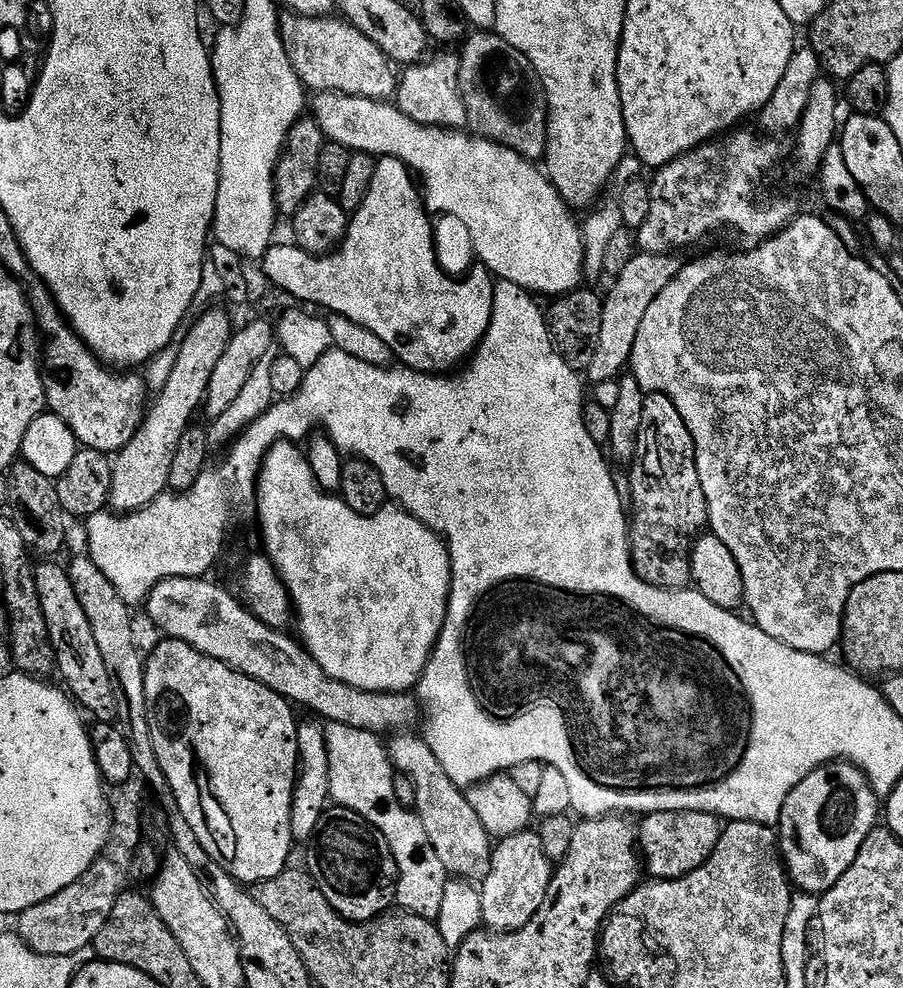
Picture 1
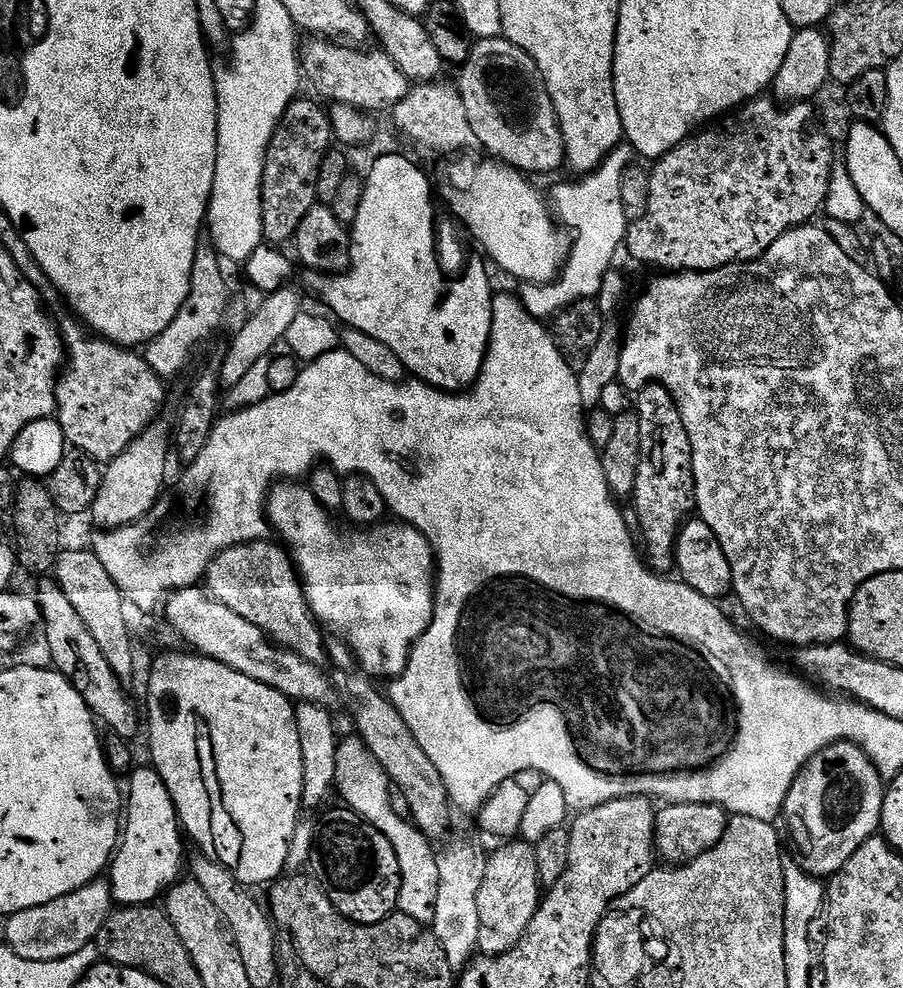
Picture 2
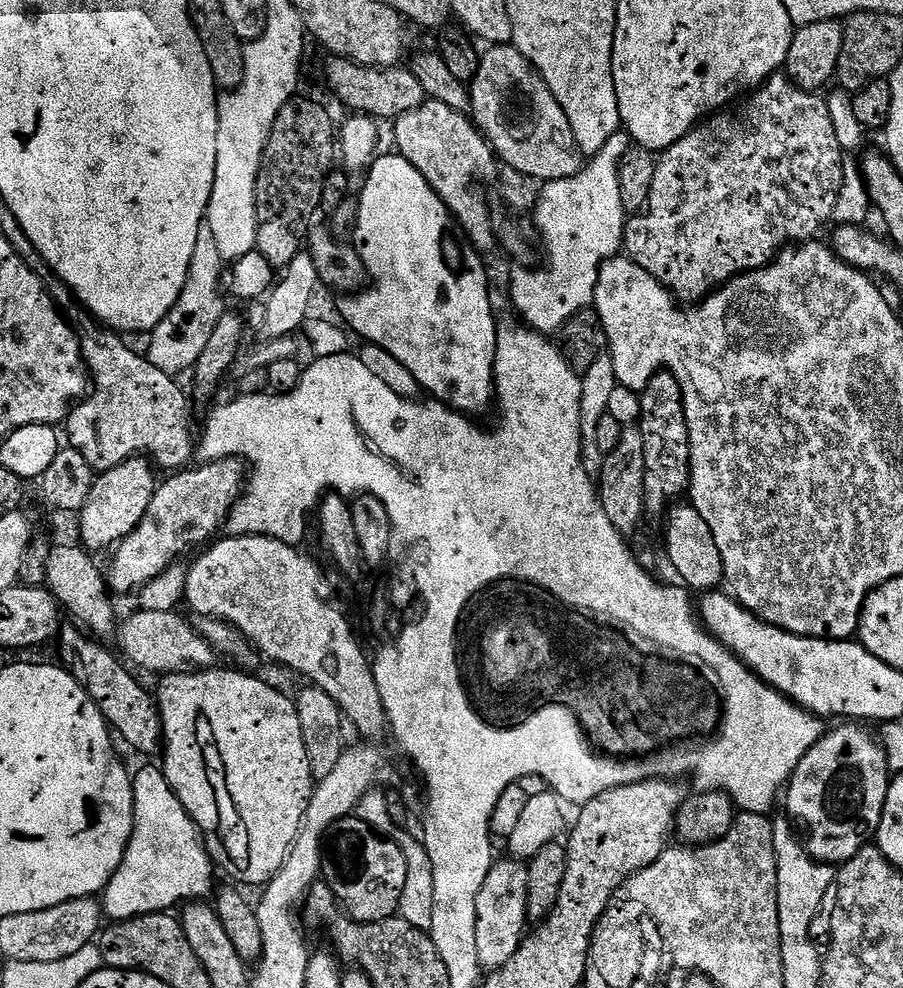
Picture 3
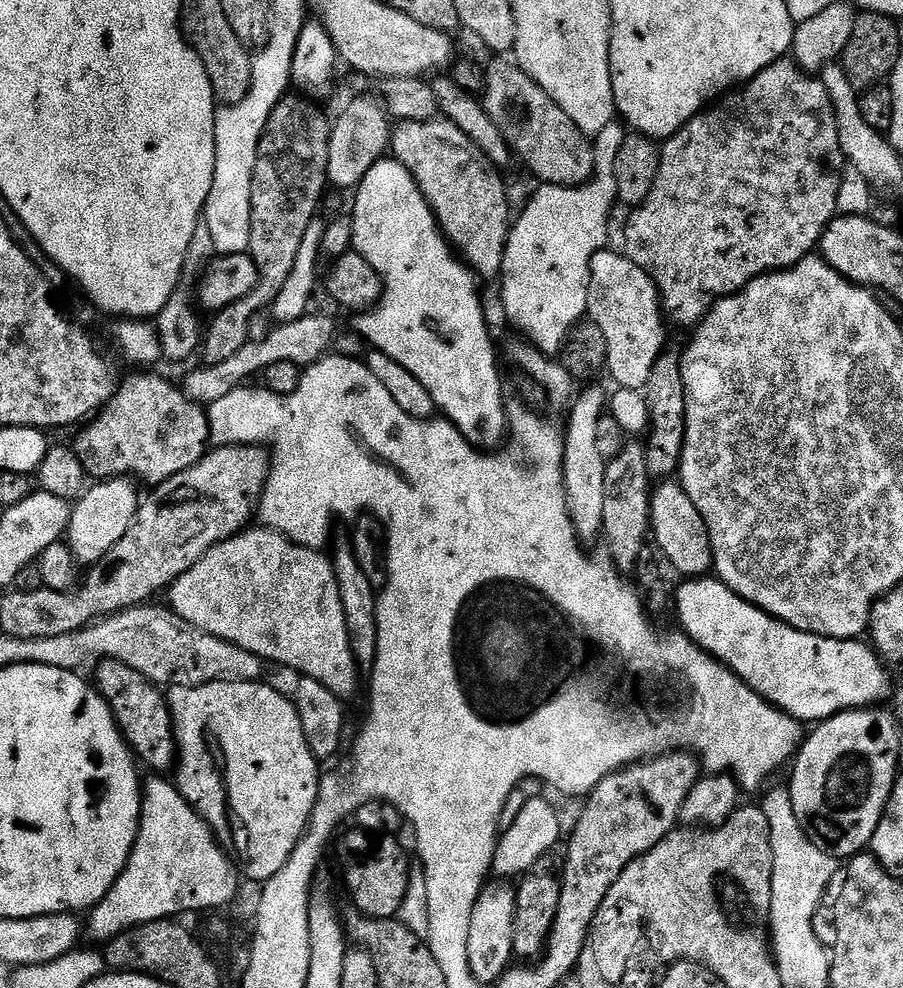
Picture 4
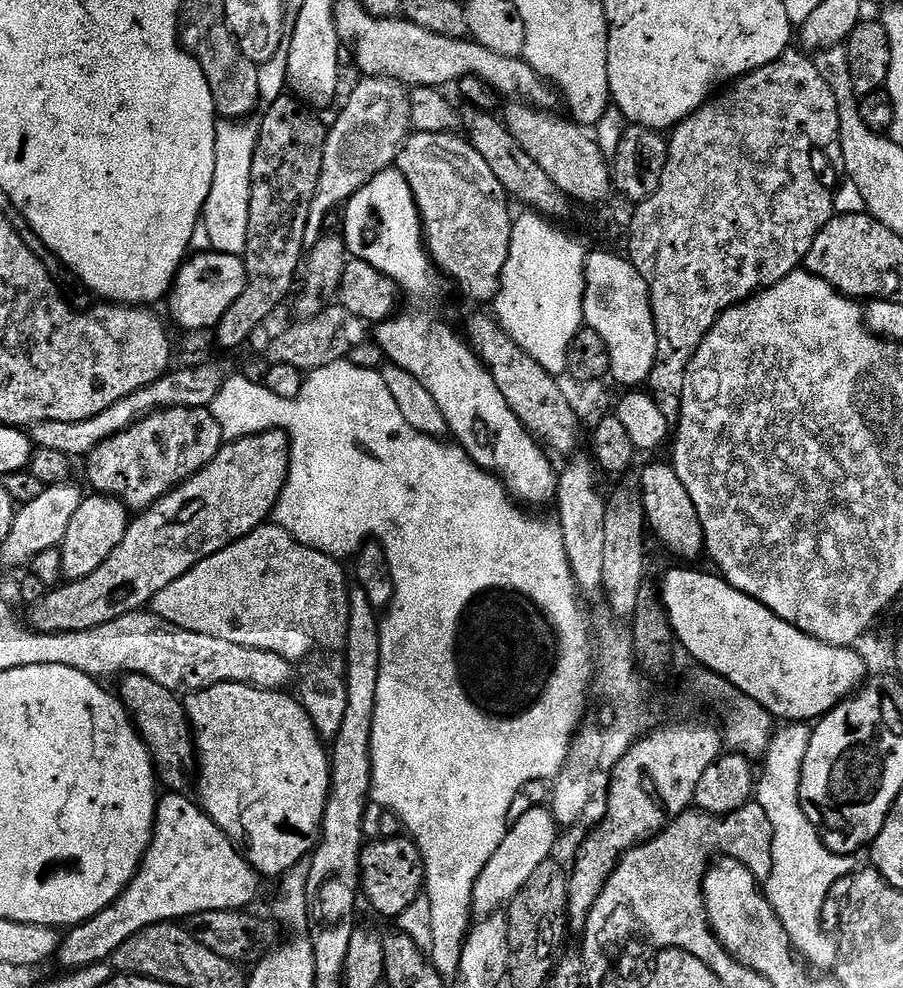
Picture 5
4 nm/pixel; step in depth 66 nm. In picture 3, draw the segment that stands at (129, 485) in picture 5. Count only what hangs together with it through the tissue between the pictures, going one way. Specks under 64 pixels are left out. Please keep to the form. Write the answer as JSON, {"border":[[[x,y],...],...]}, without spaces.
{"border":[[[91,323],[85,326],[84,332],[82,328],[80,352],[88,366],[92,389],[85,395],[83,401],[77,403],[68,414],[67,443],[79,454],[82,454],[82,458],[89,463],[92,471],[96,474],[114,470],[114,466],[122,466],[122,462],[127,460],[144,457],[154,462],[157,469],[183,469],[189,463],[187,460],[194,456],[198,448],[197,437],[195,435],[192,437],[193,405],[190,403],[189,393],[185,389],[184,393],[176,385],[177,381],[173,377],[162,374],[162,370],[158,370],[158,366],[154,366],[148,361],[147,355],[140,353],[139,356],[124,341],[127,339],[121,333],[109,330],[99,323]]]}

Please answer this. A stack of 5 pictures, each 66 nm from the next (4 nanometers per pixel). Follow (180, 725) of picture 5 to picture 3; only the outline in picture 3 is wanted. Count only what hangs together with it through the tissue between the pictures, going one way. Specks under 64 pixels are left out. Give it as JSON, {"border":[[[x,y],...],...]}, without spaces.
{"border":[[[64,626],[60,629],[58,637],[58,643],[60,643],[59,663],[67,668],[77,682],[84,685],[84,689],[90,694],[90,698],[98,706],[104,719],[107,720],[108,727],[119,739],[121,736],[134,751],[148,756],[144,758],[152,758],[155,752],[157,755],[164,742],[164,727],[160,717],[160,708],[156,705],[155,695],[151,691],[147,692],[132,677],[133,669],[115,651],[112,653],[110,649],[103,648],[100,645],[103,643],[89,638],[79,627],[76,628]]]}

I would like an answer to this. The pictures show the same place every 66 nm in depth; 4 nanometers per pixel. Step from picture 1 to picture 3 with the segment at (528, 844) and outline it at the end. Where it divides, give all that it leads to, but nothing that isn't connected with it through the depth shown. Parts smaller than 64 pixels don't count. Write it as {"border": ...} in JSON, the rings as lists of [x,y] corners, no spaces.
{"border":[[[515,858],[503,859],[493,863],[490,874],[486,874],[486,882],[482,882],[482,890],[478,890],[474,935],[478,942],[478,962],[484,970],[506,966],[524,941],[524,927],[530,924],[527,912],[527,867]]]}

